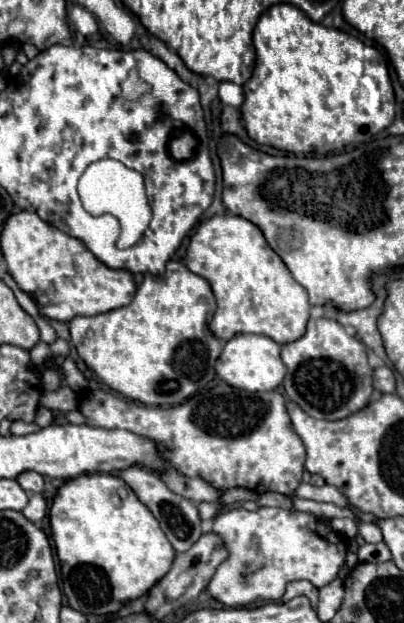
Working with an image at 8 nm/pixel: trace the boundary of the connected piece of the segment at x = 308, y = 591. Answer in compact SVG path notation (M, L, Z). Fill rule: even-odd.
M293 581L293 583L289 583L289 585L287 585L287 591L285 591L285 595L283 595L283 601L287 603L287 601L291 601L293 597L299 597L299 595L307 597L307 599L311 601L311 605L317 607L317 589L315 589L309 581Z

